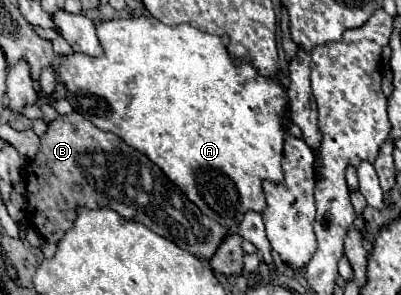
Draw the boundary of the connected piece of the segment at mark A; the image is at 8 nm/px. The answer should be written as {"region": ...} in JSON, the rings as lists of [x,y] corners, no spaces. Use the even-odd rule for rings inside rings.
{"region":[[[131,17],[131,19],[111,19],[111,21],[103,21],[97,25],[97,37],[99,43],[103,47],[103,55],[101,57],[91,57],[85,53],[69,53],[63,55],[59,65],[55,67],[57,73],[57,81],[61,85],[65,85],[67,89],[67,101],[71,103],[71,107],[85,115],[85,119],[89,119],[93,125],[97,125],[103,131],[113,131],[115,135],[119,135],[121,139],[125,139],[125,143],[129,143],[133,149],[141,151],[143,155],[147,155],[157,167],[161,167],[161,171],[165,171],[165,175],[181,189],[185,191],[185,197],[189,201],[193,201],[203,215],[213,217],[217,223],[221,223],[223,227],[227,227],[229,231],[235,231],[243,219],[243,215],[247,211],[263,211],[265,209],[265,197],[263,197],[263,189],[261,189],[261,181],[269,179],[273,183],[279,183],[283,179],[283,171],[281,171],[281,159],[283,159],[283,129],[281,129],[281,115],[287,107],[287,93],[285,89],[269,77],[261,77],[251,65],[247,63],[233,63],[227,55],[227,41],[223,37],[215,37],[209,33],[203,33],[195,27],[191,27],[189,23],[183,25],[175,25],[175,27],[167,27],[161,21],[157,21],[155,17]]]}

